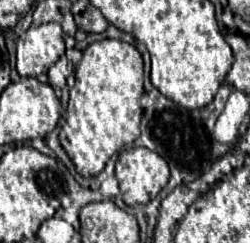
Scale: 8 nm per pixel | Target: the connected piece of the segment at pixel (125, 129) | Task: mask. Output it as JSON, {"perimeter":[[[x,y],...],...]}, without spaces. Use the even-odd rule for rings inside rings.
{"perimeter":[[[104,39],[98,43],[88,45],[82,53],[82,61],[76,65],[75,83],[69,86],[69,101],[66,108],[64,127],[60,129],[60,145],[72,159],[76,171],[84,177],[96,177],[108,163],[108,159],[118,153],[128,143],[134,143],[140,135],[140,121],[142,118],[142,105],[140,100],[144,94],[144,64],[143,58],[136,47],[130,43]]]}

